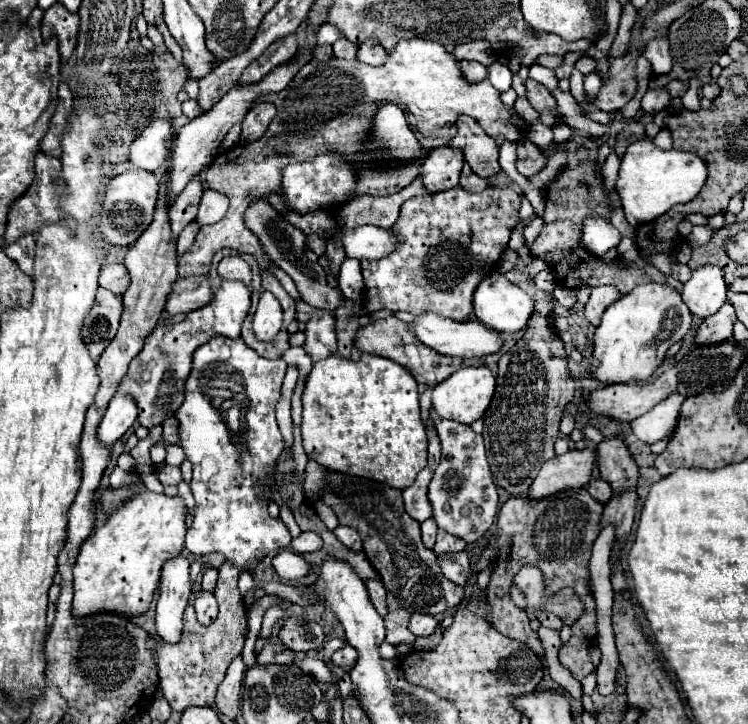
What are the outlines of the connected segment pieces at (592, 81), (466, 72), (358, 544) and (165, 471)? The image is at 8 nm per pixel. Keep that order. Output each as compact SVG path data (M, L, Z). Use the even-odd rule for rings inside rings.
M591 72L584 76L584 90L590 96L596 96L601 87L601 76L599 72Z
M473 60L461 62L461 68L463 68L463 76L467 82L481 82L487 78L487 68L483 64L473 62Z
M337 526L337 528L333 530L333 534L335 534L337 540L339 540L345 548L349 548L351 552L363 552L363 542L361 542L357 530L347 528L347 526Z
M163 464L163 466L161 466L161 472L157 474L157 478L159 478L159 482L161 482L163 486L177 486L177 484L181 482L181 470Z

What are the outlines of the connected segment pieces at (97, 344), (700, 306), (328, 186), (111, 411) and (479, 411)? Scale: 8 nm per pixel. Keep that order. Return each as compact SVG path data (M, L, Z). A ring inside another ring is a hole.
M99 288L95 304L85 316L85 324L81 328L81 338L85 340L93 360L97 360L103 354L107 344L117 334L121 312L123 312L121 300L113 292Z
M701 266L693 270L693 278L683 286L683 302L697 318L713 316L725 304L723 272L715 266Z
M321 154L313 162L291 162L283 170L283 192L287 198L287 204L299 212L309 214L321 206L331 206L355 192L355 180L357 174L351 164L343 162L337 154Z
M115 394L99 428L97 428L97 440L99 444L113 446L137 420L137 406L133 398L125 394Z
M481 366L481 368L461 368L461 370L457 370L445 382L441 382L433 388L431 398L433 398L435 410L441 418L451 418L451 420L461 422L461 424L473 424L489 408L493 392L495 392L495 378L493 378L491 370L487 366Z

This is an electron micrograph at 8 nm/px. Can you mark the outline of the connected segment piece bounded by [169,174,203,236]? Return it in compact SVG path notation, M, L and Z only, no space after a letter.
M197 174L187 186L185 190L177 196L177 200L171 204L169 208L169 218L171 218L171 230L175 236L179 236L179 232L195 220L197 216L197 208L199 208L199 200L203 196L203 182L201 176Z

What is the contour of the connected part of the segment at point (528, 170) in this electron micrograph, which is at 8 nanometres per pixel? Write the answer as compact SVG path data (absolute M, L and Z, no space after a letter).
M521 140L517 144L517 170L523 176L533 176L539 170L545 168L545 156L543 152L529 140Z

